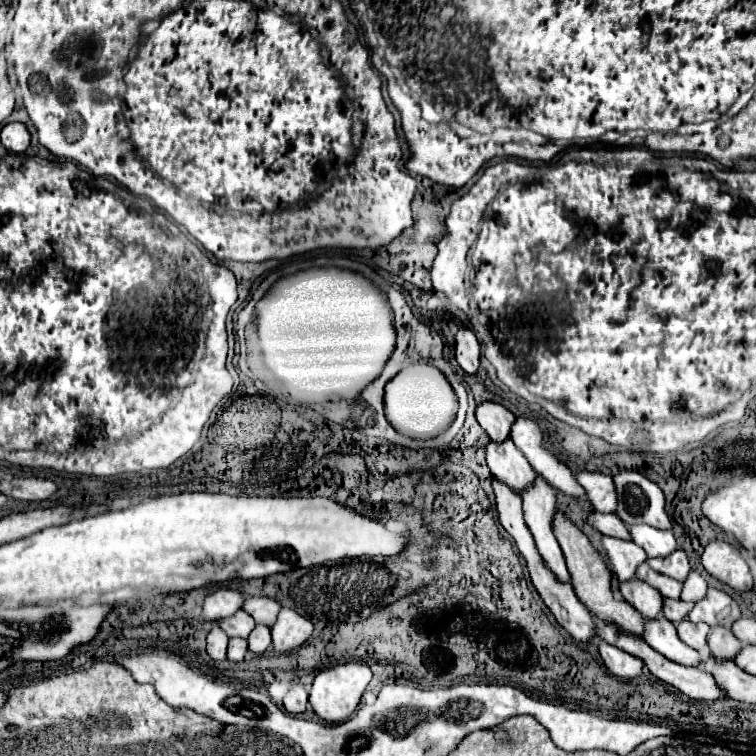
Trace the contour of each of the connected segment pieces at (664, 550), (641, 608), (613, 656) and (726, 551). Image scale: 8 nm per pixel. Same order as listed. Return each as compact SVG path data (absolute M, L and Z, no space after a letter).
M634 524L634 526L628 526L628 530L632 536L632 542L644 548L648 558L664 558L678 548L674 534L670 530L658 530L646 524Z
M632 578L632 582L620 582L620 592L626 602L648 618L656 618L662 612L662 594L658 594L658 590L654 590L648 582L638 578Z
M600 642L598 650L600 650L600 656L602 656L602 660L604 660L610 674L620 676L622 680L632 680L642 672L644 664L642 664L640 658L630 656L630 654L610 646L608 642Z
M710 542L702 554L702 566L716 580L738 592L752 588L752 574L746 560L740 556L740 550L728 542Z

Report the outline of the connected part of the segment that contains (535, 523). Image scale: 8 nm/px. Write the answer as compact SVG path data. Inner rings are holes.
M536 478L534 486L522 494L522 502L524 502L524 520L530 526L540 556L544 558L548 568L558 576L558 580L562 582L570 580L564 554L554 538L552 528L552 520L556 514L554 488L550 488L550 484L544 478Z

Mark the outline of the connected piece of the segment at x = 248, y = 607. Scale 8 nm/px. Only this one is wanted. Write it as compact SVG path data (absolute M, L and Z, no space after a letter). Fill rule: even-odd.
M244 596L244 606L242 606L258 624L266 624L272 626L278 612L280 612L280 604L272 598L266 596Z

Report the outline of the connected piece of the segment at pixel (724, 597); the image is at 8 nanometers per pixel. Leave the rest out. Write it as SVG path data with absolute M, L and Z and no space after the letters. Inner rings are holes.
M708 586L706 598L694 604L688 618L692 622L706 622L708 626L730 626L734 620L740 618L740 606L724 590Z

